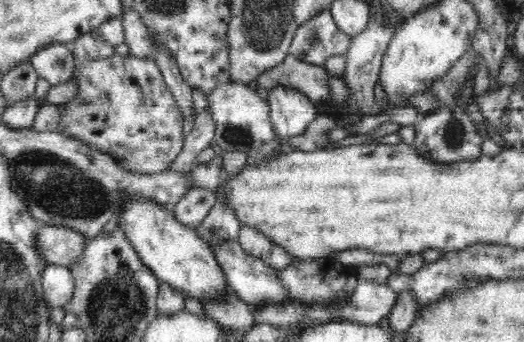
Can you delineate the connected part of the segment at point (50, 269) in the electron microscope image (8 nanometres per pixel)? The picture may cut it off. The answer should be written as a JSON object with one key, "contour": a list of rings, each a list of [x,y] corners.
{"contour":[[[47,266],[41,284],[45,301],[51,307],[63,307],[71,300],[75,290],[75,280],[69,266]]]}

